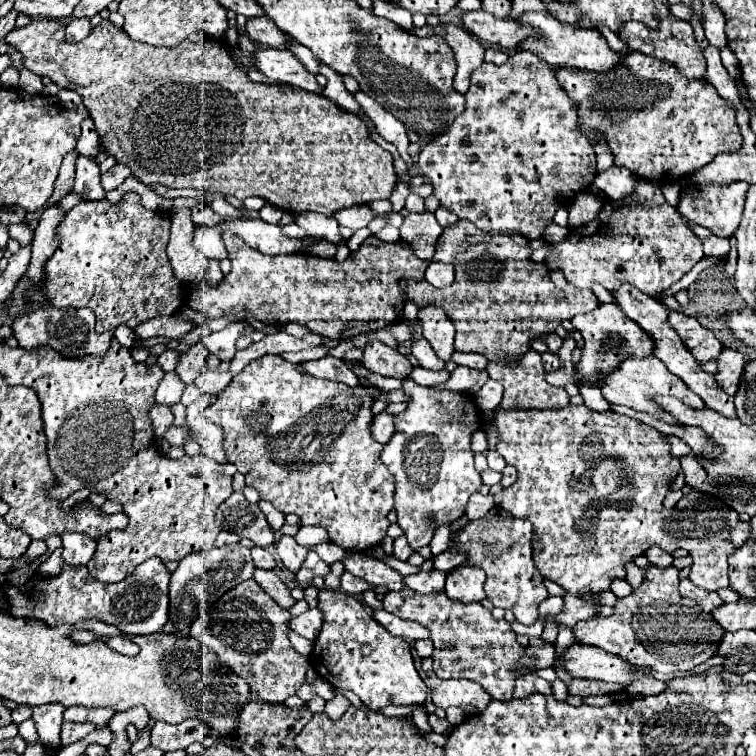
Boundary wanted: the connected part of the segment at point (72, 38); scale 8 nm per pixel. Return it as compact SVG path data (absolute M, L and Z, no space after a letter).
M72 17L70 21L68 21L68 25L66 25L66 41L68 43L76 43L76 41L82 41L88 33L90 33L90 21L88 19L84 19L84 17L80 17L80 19L76 19L76 17Z

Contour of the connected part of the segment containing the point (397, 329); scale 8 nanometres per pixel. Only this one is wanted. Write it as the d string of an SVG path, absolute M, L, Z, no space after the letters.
M396 323L396 325L392 325L388 331L392 331L392 335L394 335L394 339L396 339L398 343L410 339L410 327L408 327L406 323Z

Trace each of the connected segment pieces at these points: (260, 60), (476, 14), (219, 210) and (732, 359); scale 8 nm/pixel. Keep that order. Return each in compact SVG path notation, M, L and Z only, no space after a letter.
M258 49L254 63L266 77L274 81L300 87L310 93L322 93L320 85L316 83L316 75L310 73L304 63L288 49Z
M464 11L460 15L460 21L466 31L502 49L516 49L516 45L524 37L536 33L534 29L522 29L522 25L516 25L514 19L496 19L490 13L482 11Z
M224 199L214 200L210 207L212 210L223 217L242 217L242 214Z
M724 347L720 351L720 357L716 361L719 372L714 376L717 383L728 395L734 395L738 389L738 381L740 381L740 373L744 369L744 361L746 361L746 357L740 351L734 351L730 347Z

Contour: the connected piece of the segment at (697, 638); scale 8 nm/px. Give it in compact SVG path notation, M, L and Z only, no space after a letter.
M650 565L644 569L644 581L640 587L632 589L628 597L618 597L614 605L614 613L610 617L592 617L588 621L578 621L572 627L574 639L580 645L594 645L608 653L620 655L636 665L648 665L650 669L670 675L676 671L690 671L696 665L708 661L716 653L716 645L724 635L724 629L716 625L710 613L704 613L692 600L678 593L678 569L676 567L656 567Z

